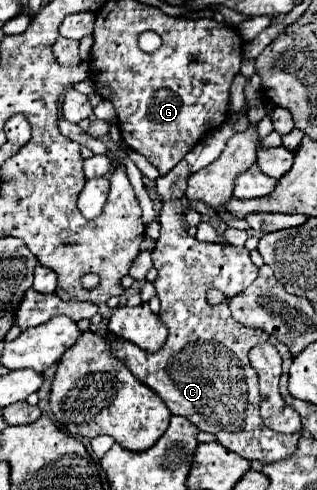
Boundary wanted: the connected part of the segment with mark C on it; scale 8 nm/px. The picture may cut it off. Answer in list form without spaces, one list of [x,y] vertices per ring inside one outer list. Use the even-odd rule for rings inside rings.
[[[225,122],[221,130],[215,130],[209,134],[209,138],[193,146],[193,150],[165,178],[157,178],[157,192],[163,200],[163,210],[159,214],[161,236],[151,258],[153,268],[157,270],[153,284],[161,300],[161,320],[169,330],[165,346],[149,354],[137,346],[131,346],[127,340],[117,340],[117,336],[111,336],[107,342],[111,344],[113,356],[123,360],[131,374],[167,404],[171,414],[185,416],[199,430],[215,434],[219,444],[241,458],[269,464],[283,460],[297,450],[297,434],[277,434],[269,430],[261,422],[257,410],[257,374],[253,374],[247,354],[249,348],[271,340],[271,336],[263,330],[247,328],[235,322],[229,302],[209,306],[205,300],[205,292],[209,288],[221,288],[227,300],[241,294],[257,278],[257,266],[249,260],[249,252],[243,246],[199,242],[187,234],[183,224],[187,178],[193,172],[209,166],[221,154],[225,142],[233,134],[235,130]]]

